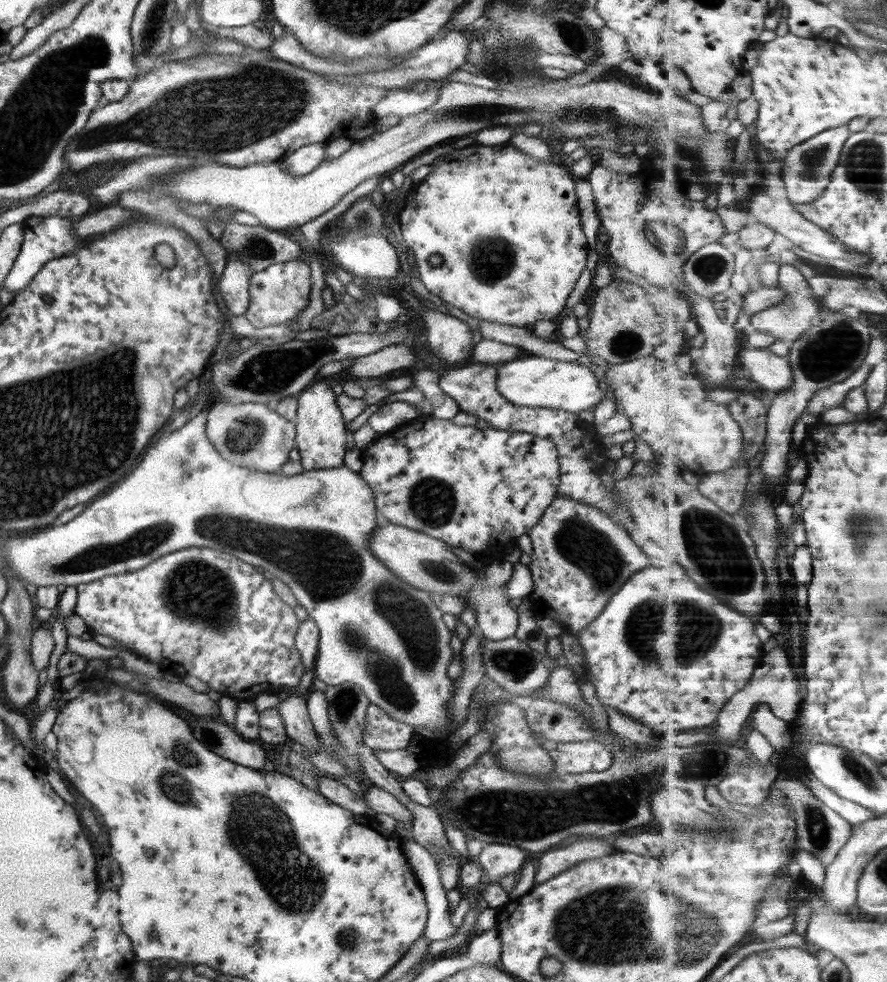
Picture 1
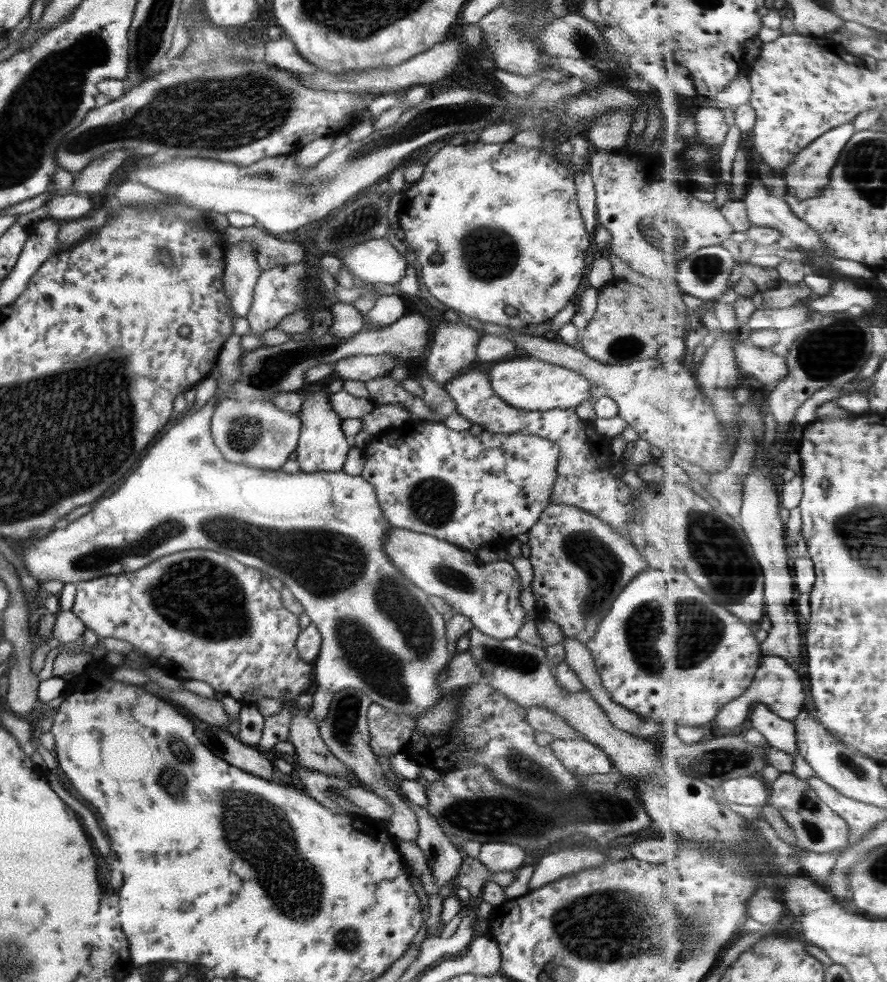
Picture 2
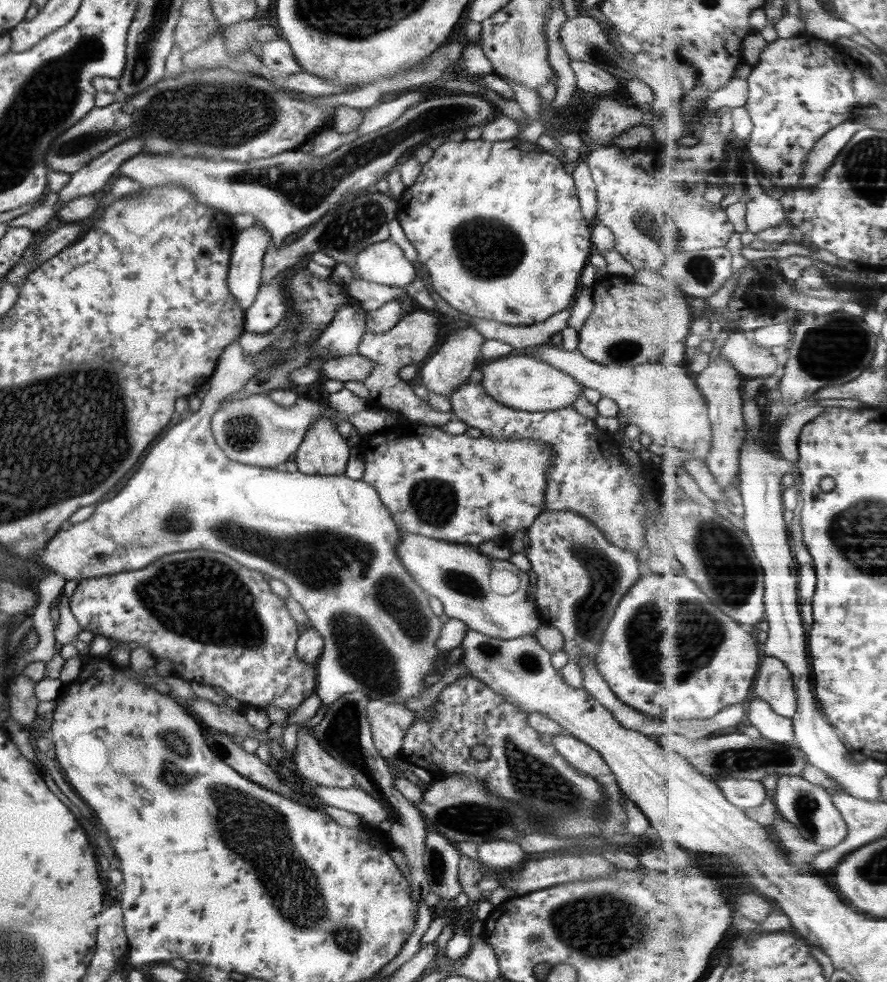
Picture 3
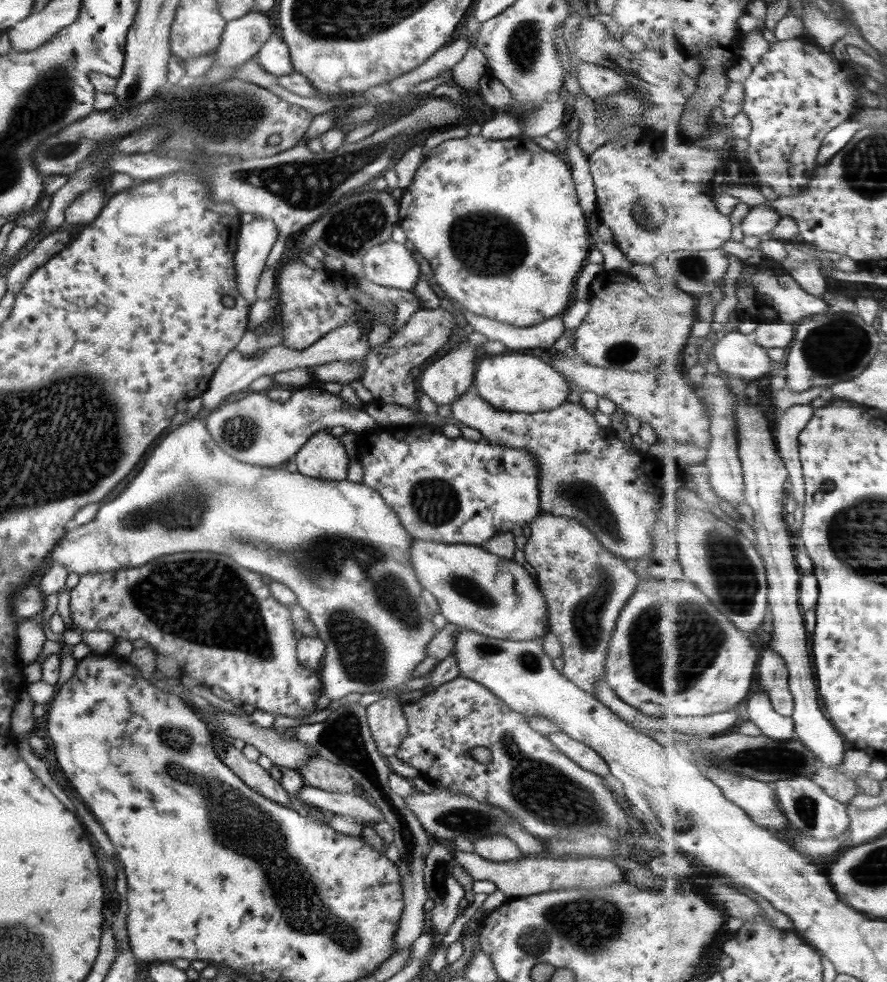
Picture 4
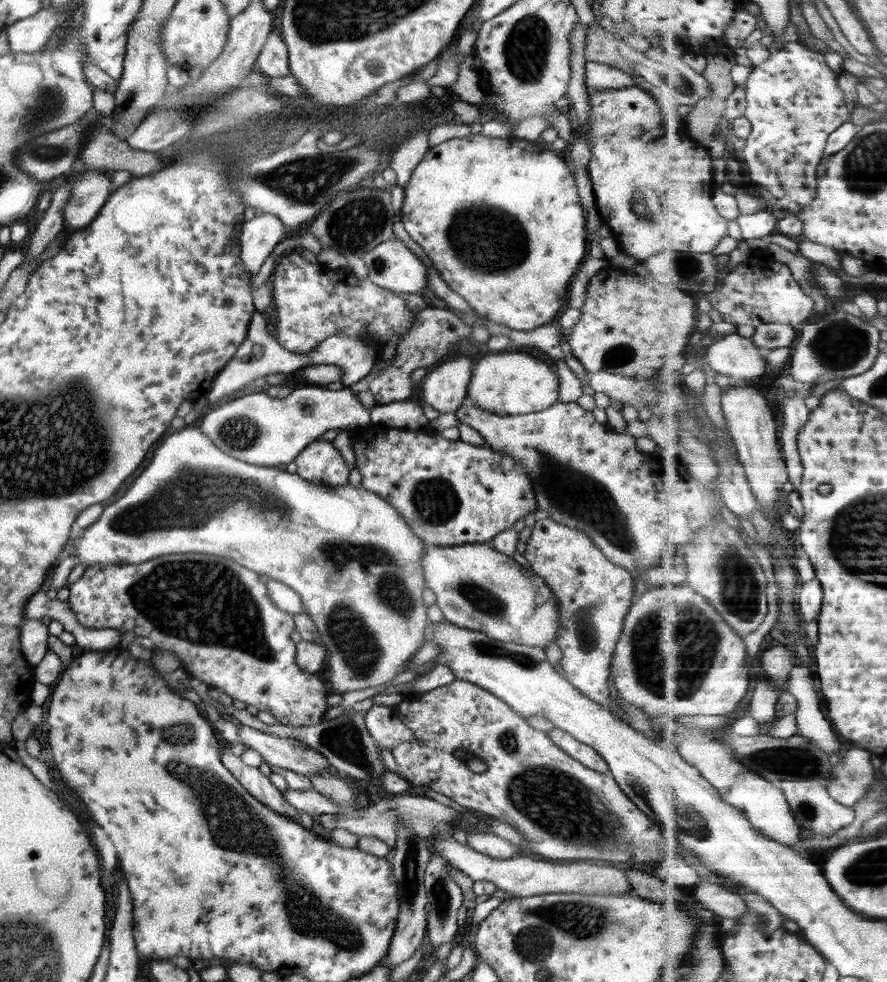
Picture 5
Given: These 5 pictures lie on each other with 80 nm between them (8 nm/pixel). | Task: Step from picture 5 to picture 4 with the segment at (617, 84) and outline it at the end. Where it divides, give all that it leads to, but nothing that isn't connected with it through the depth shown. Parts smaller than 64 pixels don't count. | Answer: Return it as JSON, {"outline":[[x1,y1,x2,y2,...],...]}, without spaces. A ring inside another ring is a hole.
{"outline":[[582,60,577,66,577,79,593,101,628,88,626,80,611,68]]}

